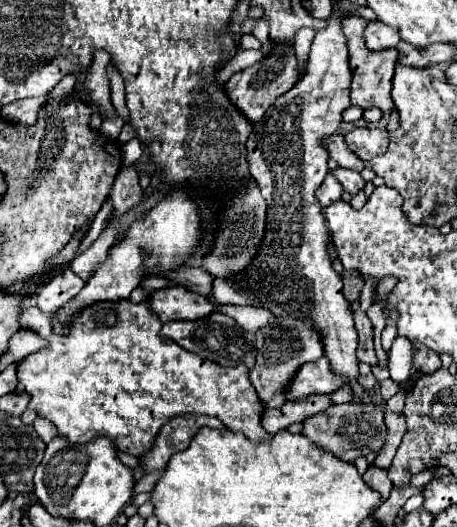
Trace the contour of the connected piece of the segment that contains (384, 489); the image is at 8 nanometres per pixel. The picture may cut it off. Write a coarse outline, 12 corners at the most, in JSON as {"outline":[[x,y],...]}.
{"outline":[[369,466],[363,482],[389,498],[391,480],[385,470]]}

